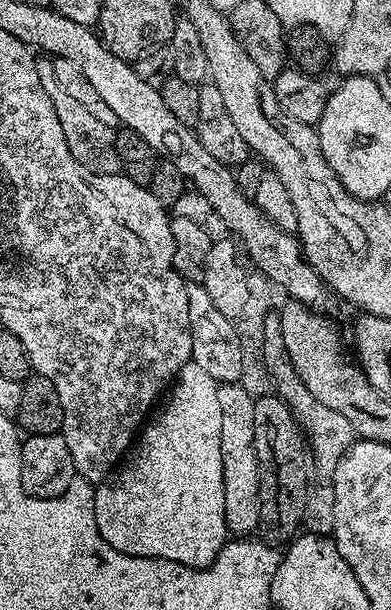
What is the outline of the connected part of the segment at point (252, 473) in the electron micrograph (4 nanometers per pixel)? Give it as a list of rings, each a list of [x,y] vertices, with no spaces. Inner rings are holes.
[[[241,382],[224,383],[218,388],[220,393],[220,461],[224,469],[224,517],[226,530],[235,536],[242,537],[247,533],[258,531],[260,505],[258,504],[258,458],[254,448],[254,430],[256,429],[255,396],[250,395]]]

